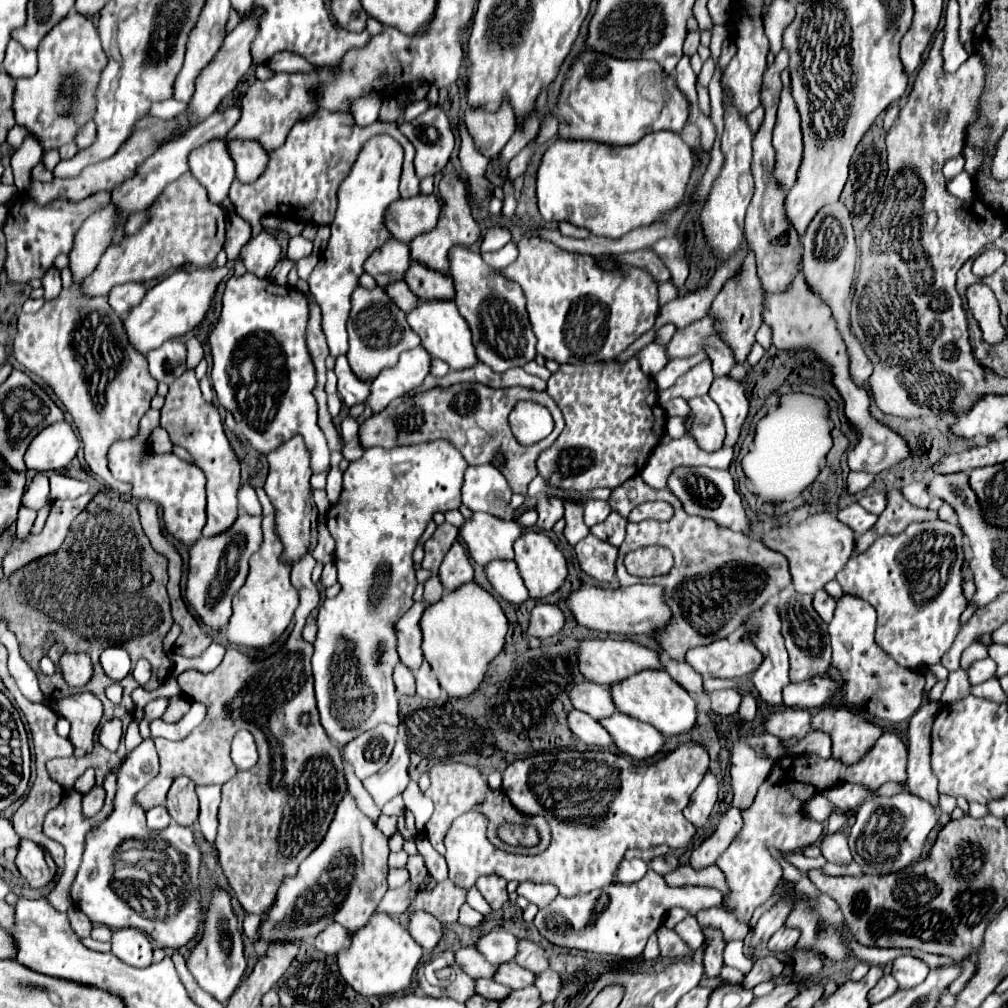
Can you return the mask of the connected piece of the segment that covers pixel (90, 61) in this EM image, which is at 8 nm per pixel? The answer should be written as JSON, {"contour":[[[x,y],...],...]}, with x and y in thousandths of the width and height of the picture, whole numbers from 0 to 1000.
{"contour":[[[69,11],[58,25],[48,31],[48,35],[38,45],[38,72],[34,76],[18,78],[16,80],[16,100],[14,100],[14,112],[16,122],[24,126],[32,136],[38,138],[42,144],[42,150],[60,148],[65,142],[71,142],[77,128],[83,126],[95,112],[95,86],[99,80],[99,72],[105,66],[107,59],[101,49],[97,29],[91,23],[91,19]]]}

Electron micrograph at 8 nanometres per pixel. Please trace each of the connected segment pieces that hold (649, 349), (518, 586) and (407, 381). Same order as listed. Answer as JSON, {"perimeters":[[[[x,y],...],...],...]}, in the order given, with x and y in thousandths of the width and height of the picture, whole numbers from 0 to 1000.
{"perimeters":[[[[650,338],[636,346],[632,353],[636,366],[647,374],[663,359],[661,342],[652,341]]],[[[488,557],[488,561],[482,561],[480,564],[486,580],[504,598],[516,600],[526,592],[510,557]]],[[[421,344],[401,348],[395,362],[381,366],[367,380],[367,392],[363,396],[363,402],[369,406],[369,410],[377,410],[389,396],[403,392],[409,386],[415,386],[425,370],[427,352],[425,348],[421,348]]]]}

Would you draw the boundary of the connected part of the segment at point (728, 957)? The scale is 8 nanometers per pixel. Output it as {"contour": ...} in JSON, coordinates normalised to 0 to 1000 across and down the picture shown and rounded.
{"contour":[[[722,934],[718,941],[718,955],[742,965],[746,961],[746,953],[736,945],[736,934]]]}

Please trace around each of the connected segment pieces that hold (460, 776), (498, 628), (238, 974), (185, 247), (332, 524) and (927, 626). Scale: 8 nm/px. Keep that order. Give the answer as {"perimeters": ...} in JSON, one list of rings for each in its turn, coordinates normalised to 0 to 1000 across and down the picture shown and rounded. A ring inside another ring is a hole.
{"perimeters":[[[[435,757],[427,763],[427,781],[423,785],[423,789],[429,793],[431,797],[431,807],[427,811],[427,814],[423,816],[421,824],[423,824],[423,830],[427,832],[427,836],[431,838],[431,842],[437,847],[441,848],[442,841],[440,838],[440,828],[442,824],[446,822],[448,814],[462,807],[462,805],[468,805],[468,803],[474,803],[486,811],[490,811],[492,816],[498,816],[500,809],[508,809],[508,813],[514,813],[514,816],[518,816],[520,809],[514,807],[506,795],[494,787],[494,785],[488,785],[484,781],[484,777],[478,773],[476,765],[472,761],[466,761],[466,759],[460,759],[460,757]]],[[[462,578],[450,588],[440,586],[435,598],[425,600],[417,622],[421,628],[421,654],[427,658],[437,682],[444,691],[460,693],[476,684],[486,656],[498,646],[504,614],[484,586],[472,578]]],[[[214,882],[206,896],[206,906],[202,914],[202,930],[190,941],[190,947],[187,949],[187,961],[192,967],[194,975],[218,995],[224,995],[240,973],[240,967],[244,963],[244,951],[242,951],[240,941],[242,941],[240,928],[234,920],[234,910],[230,906],[228,888],[220,882]]],[[[188,172],[167,184],[167,188],[163,188],[163,191],[151,201],[149,209],[151,215],[139,231],[129,233],[127,239],[123,239],[123,243],[115,243],[115,247],[105,247],[97,265],[81,277],[79,283],[85,295],[105,293],[111,283],[155,277],[181,265],[183,261],[190,261],[196,267],[212,261],[224,235],[224,209],[206,197],[204,188],[190,178]]],[[[435,436],[435,438],[429,438],[429,439],[421,439],[421,441],[409,441],[409,443],[393,443],[393,445],[377,445],[377,443],[371,443],[371,445],[365,445],[361,447],[359,455],[347,459],[347,463],[341,467],[341,483],[339,483],[339,491],[335,495],[333,501],[329,501],[325,505],[325,513],[323,513],[323,519],[325,519],[325,525],[333,537],[333,549],[331,549],[331,559],[335,563],[335,578],[339,580],[339,586],[329,592],[329,594],[321,594],[319,602],[317,602],[317,608],[315,608],[315,630],[313,630],[313,636],[312,636],[312,652],[310,652],[310,668],[312,668],[312,684],[313,684],[313,697],[315,697],[315,705],[317,705],[317,717],[319,721],[323,723],[325,731],[327,733],[333,733],[337,743],[341,743],[341,739],[345,735],[349,735],[351,731],[355,731],[357,727],[373,721],[375,717],[395,717],[395,691],[393,691],[393,680],[389,676],[389,666],[391,666],[391,660],[397,656],[395,654],[395,648],[393,648],[393,626],[391,626],[391,620],[393,616],[411,600],[411,584],[415,580],[413,576],[413,564],[411,564],[411,555],[409,555],[409,549],[425,521],[425,517],[429,515],[431,509],[442,509],[442,507],[448,507],[448,505],[454,505],[456,503],[456,481],[460,477],[460,467],[462,467],[464,459],[460,457],[460,453],[454,449],[454,445],[440,438],[440,436]]],[[[919,517],[901,521],[893,531],[873,533],[861,547],[847,549],[829,576],[837,586],[849,588],[869,602],[869,640],[891,660],[909,666],[933,658],[950,630],[948,614],[960,600],[954,590],[954,559],[952,523],[938,517]]]]}

